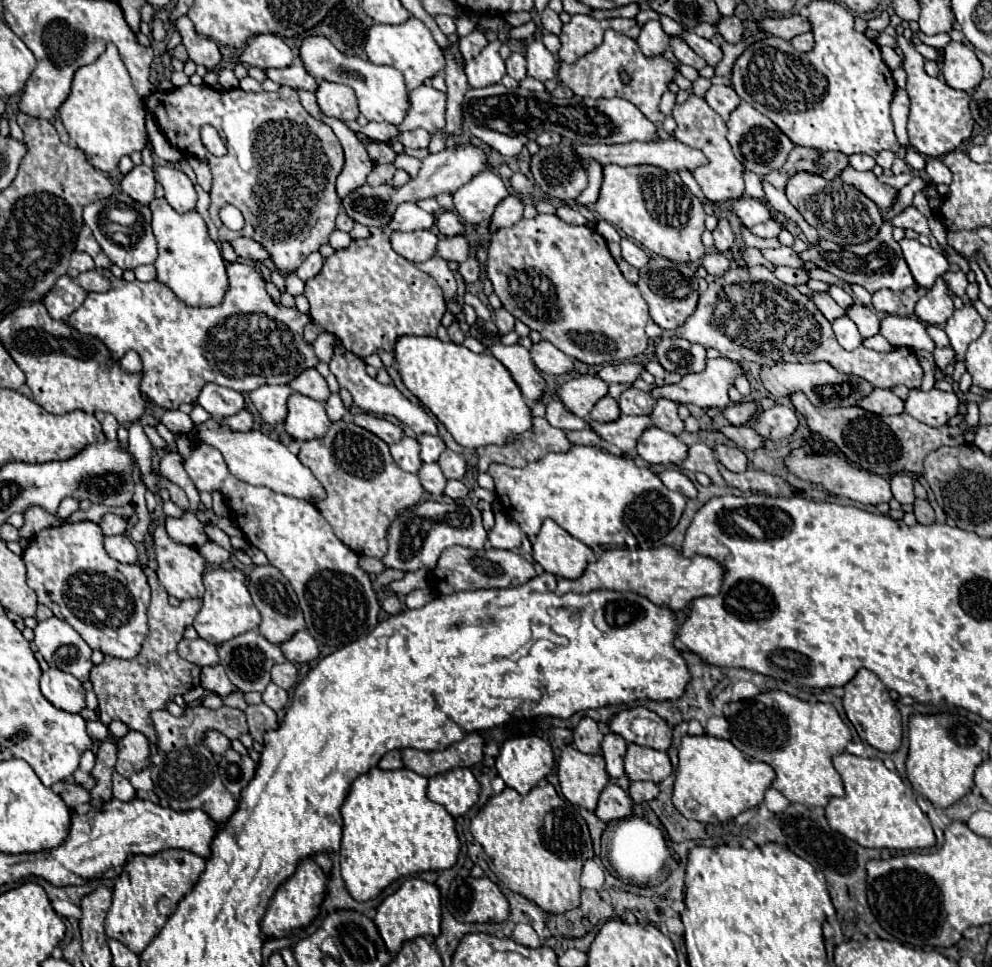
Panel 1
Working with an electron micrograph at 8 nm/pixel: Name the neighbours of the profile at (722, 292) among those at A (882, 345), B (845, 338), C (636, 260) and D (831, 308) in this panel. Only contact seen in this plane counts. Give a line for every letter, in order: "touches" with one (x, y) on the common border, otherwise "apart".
A: touches (877, 350)
B: touches (838, 341)
C: apart
D: touches (819, 310)

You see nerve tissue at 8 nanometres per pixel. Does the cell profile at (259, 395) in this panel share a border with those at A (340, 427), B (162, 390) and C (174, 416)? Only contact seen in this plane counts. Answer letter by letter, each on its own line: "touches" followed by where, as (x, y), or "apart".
A: apart
B: touches (269, 384)
C: apart

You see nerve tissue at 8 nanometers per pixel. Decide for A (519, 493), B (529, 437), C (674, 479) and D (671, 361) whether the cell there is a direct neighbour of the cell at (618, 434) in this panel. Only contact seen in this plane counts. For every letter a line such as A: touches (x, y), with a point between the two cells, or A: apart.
A: touches (623, 453)
B: apart
C: apart
D: apart

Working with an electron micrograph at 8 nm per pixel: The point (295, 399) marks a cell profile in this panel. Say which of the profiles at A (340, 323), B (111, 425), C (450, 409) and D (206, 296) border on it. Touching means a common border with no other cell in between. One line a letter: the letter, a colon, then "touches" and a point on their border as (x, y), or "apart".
A: apart
B: apart
C: apart
D: apart

